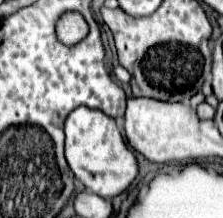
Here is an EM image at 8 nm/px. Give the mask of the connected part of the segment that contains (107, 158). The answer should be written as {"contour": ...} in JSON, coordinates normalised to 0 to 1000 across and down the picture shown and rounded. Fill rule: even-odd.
{"contour":[[[350,491],[332,518],[296,537],[287,564],[296,610],[296,739],[323,775],[332,812],[413,885],[502,913],[574,867],[574,849],[619,803],[619,748],[574,683],[529,573],[502,537],[466,528],[457,509],[404,509],[395,491]]]}

